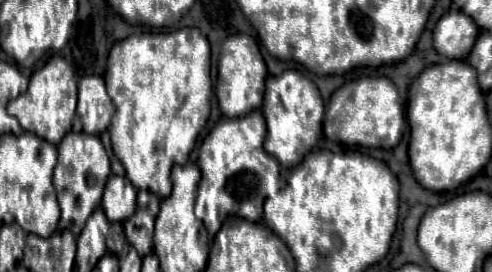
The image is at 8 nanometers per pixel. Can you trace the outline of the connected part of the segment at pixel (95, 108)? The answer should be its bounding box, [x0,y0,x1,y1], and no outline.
[72,76,116,134]

